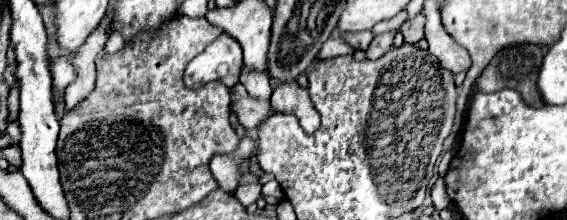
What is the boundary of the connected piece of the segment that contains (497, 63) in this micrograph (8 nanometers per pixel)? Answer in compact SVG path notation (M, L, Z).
M514 45L514 47L506 47L502 49L494 59L492 63L482 71L482 75L476 79L476 87L480 91L500 91L504 87L510 87L510 89L516 89L520 91L520 95L524 97L524 101L530 105L530 107L540 107L544 105L544 99L542 95L538 93L538 87L536 87L536 81L538 81L538 73L540 73L540 67L542 67L542 59L544 59L544 49L540 45Z

